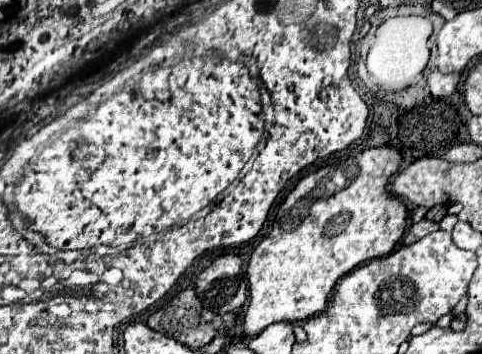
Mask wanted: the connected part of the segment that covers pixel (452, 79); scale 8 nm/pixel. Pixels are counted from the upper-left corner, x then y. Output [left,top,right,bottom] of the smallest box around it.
[428,70,460,96]

